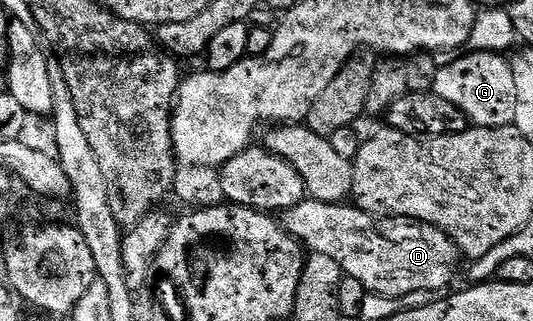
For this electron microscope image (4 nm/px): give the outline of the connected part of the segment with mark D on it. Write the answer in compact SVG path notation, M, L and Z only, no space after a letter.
M310 197L302 199L297 205L293 205L293 209L289 209L282 216L281 222L286 227L288 233L295 239L298 239L303 244L308 252L324 255L325 257L333 257L333 261L337 261L337 265L343 270L344 275L349 277L357 277L357 281L361 281L361 285L365 285L365 289L369 293L376 295L389 295L398 297L401 295L412 295L418 291L430 293L430 291L439 291L451 278L455 275L455 266L461 263L459 250L455 248L455 242L450 239L444 231L437 229L428 223L422 223L419 219L401 219L398 217L384 217L382 215L370 215L367 211L362 211L361 208L354 205L344 205L343 203L322 203Z

